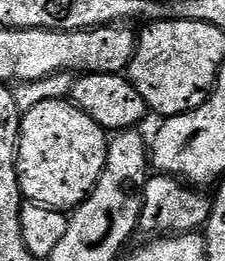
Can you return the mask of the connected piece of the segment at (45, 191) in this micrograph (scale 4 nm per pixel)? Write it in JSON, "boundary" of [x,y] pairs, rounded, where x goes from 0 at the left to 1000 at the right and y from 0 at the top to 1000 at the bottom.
{"boundary":[[[276,379],[204,383],[164,398],[98,444],[84,475],[84,571],[76,636],[84,644],[84,728],[107,766],[191,778],[204,793],[329,801],[387,759],[449,678],[449,648],[476,613],[480,506],[378,433],[360,433],[333,398]]]}

